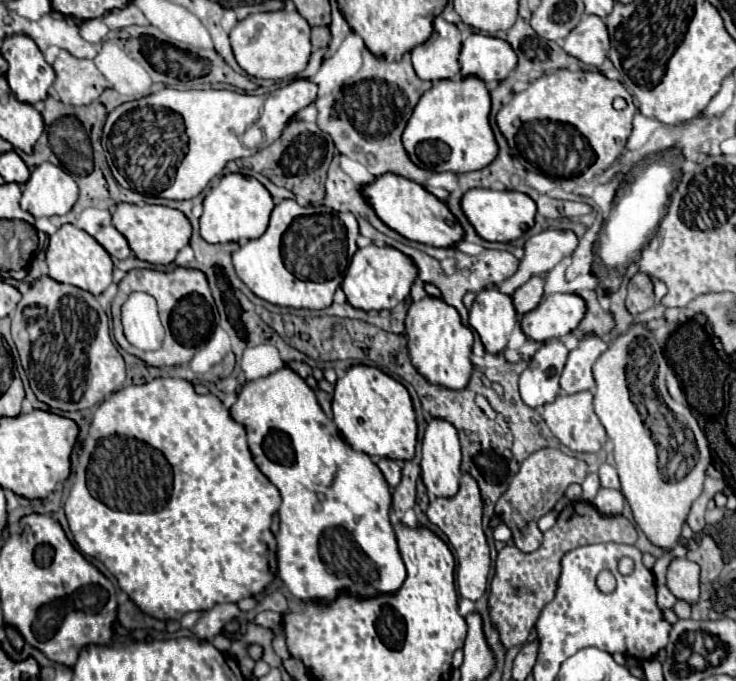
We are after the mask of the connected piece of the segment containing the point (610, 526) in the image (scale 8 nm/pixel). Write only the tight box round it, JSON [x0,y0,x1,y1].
[489,501,637,647]

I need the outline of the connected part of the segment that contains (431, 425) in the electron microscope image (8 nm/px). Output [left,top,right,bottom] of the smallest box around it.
[421,419,461,497]

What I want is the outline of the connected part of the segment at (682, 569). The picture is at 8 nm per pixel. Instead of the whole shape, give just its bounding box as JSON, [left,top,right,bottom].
[667,559,699,605]

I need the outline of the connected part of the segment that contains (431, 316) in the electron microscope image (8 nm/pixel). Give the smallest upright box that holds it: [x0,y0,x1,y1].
[405,297,473,391]

